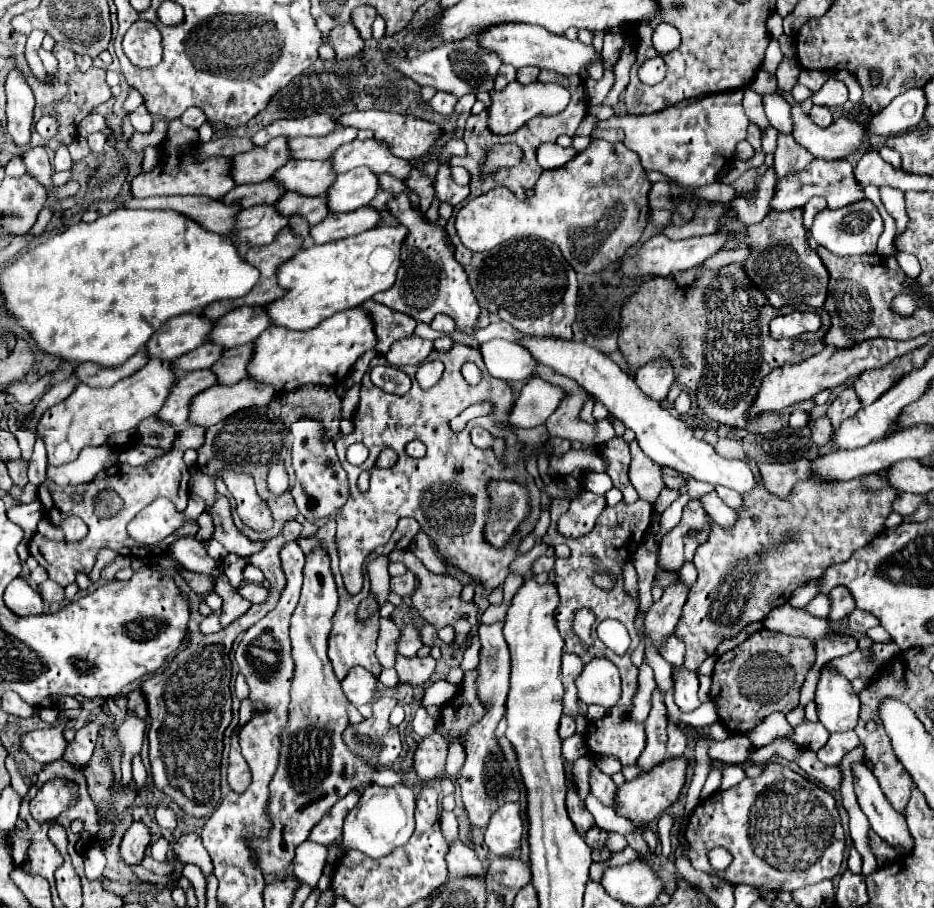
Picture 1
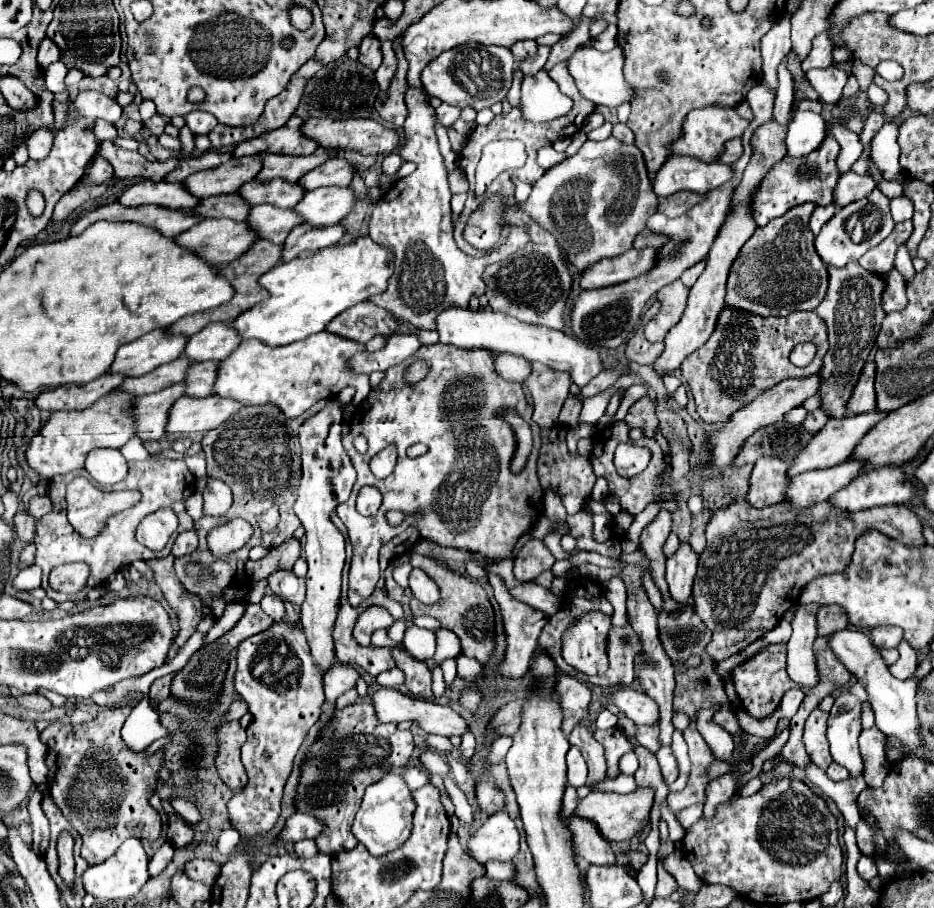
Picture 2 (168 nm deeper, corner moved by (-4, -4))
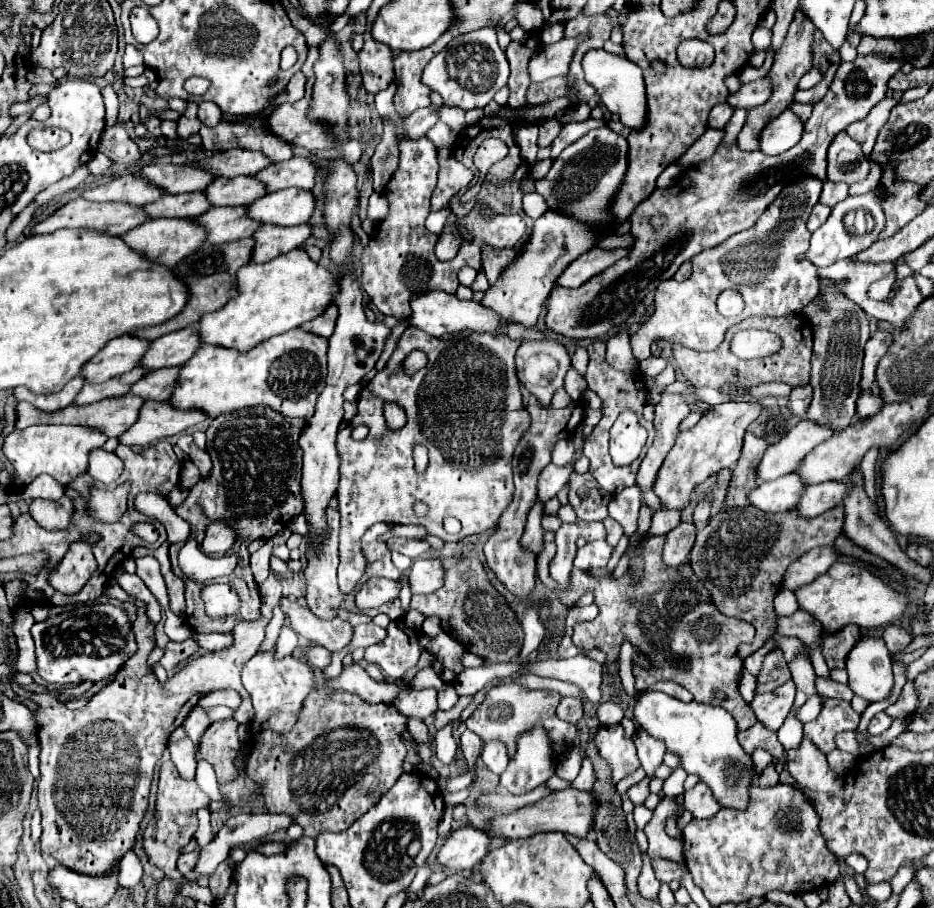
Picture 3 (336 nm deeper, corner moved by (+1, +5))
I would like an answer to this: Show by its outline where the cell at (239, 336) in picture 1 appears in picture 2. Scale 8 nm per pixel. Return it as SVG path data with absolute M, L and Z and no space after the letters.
M212 322L212 326L206 326L200 334L188 338L184 356L192 362L218 362L220 358L226 358L238 344L240 336L232 330L230 324Z

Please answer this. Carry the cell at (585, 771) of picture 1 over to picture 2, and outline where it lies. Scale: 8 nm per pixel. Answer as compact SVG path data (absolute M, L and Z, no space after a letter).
M566 786L564 790L564 798L562 798L562 814L570 816L574 812L578 804L578 796L576 796L576 788L574 786Z

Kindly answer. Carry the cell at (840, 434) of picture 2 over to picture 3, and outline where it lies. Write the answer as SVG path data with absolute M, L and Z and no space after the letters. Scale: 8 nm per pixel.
M799 421L779 443L771 445L757 469L757 475L761 481L771 481L777 477L783 477L787 473L793 473L803 457L815 449L815 445L827 441L835 431L829 425L815 425L815 421Z

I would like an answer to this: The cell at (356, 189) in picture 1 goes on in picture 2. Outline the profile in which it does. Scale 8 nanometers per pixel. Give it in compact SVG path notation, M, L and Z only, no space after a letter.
M320 188L306 192L294 210L304 224L316 228L338 224L354 204L356 196L352 188Z

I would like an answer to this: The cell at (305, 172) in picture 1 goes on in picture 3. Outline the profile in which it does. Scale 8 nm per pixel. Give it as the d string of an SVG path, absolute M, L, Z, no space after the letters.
M241 175L241 177L233 177L233 179L219 177L205 189L209 203L215 207L249 205L251 201L255 201L267 193L269 191L263 185L263 181L259 181L257 177L249 177L249 175Z

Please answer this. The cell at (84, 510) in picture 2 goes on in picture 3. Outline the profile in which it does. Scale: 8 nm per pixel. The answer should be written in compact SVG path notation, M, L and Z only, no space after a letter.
M121 483L115 489L99 489L89 487L89 501L87 501L87 513L103 523L115 523L125 511L127 511L127 495L131 491L131 485Z

